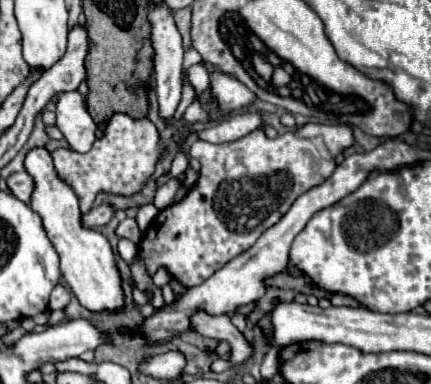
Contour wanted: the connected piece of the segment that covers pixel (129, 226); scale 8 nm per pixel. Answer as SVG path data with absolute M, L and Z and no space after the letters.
M127 217L127 219L117 227L117 235L131 239L135 245L139 245L139 241L143 239L143 231L137 227L135 219L131 219L131 217Z

